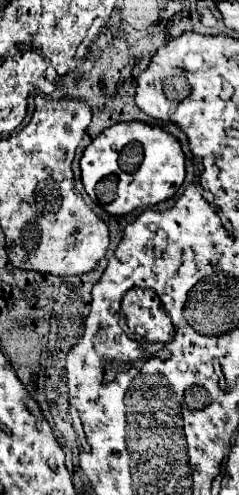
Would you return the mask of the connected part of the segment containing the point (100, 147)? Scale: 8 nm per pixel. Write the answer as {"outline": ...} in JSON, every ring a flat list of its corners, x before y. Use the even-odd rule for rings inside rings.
{"outline":[[140,121,132,123,116,123,102,131,84,151,80,159,80,173,86,193,96,199,94,187,100,179,108,175,118,177,118,195,112,203,102,205,114,217,128,215,132,209,138,207,152,207,162,203,178,191,184,181,184,153,180,143,160,127,152,127],[132,151,138,151,136,155]]}

